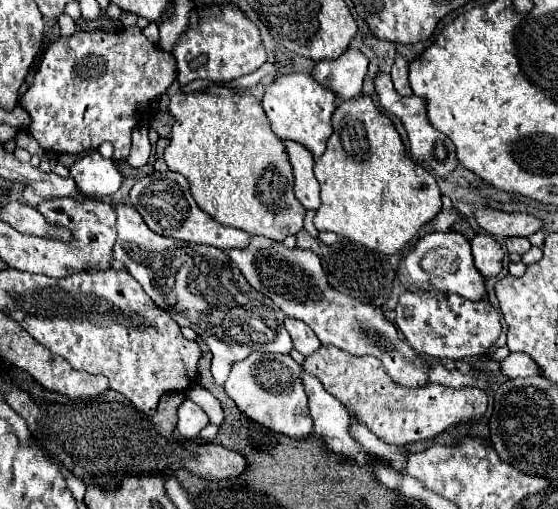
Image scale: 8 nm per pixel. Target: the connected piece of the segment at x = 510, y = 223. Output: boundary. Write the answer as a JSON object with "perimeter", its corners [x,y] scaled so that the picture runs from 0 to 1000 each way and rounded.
{"perimeter":[[[866,407],[848,422],[858,446],[887,466],[948,466],[970,450],[970,434],[944,418],[905,418]]]}

